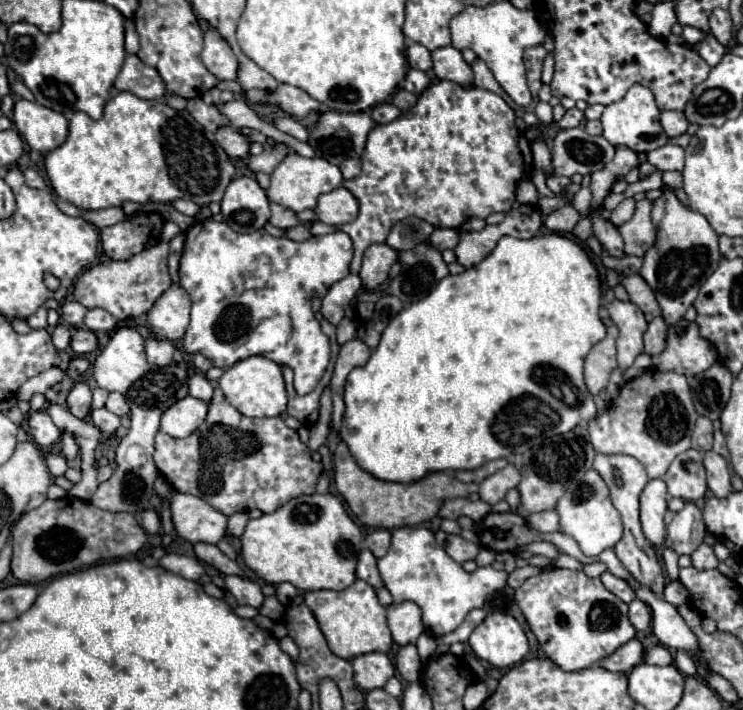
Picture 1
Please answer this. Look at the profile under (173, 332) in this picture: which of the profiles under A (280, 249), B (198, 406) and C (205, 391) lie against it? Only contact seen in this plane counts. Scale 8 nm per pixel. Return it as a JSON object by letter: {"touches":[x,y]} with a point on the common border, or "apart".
{"A":{"touches":[189,310]},"B":"apart","C":"apart"}

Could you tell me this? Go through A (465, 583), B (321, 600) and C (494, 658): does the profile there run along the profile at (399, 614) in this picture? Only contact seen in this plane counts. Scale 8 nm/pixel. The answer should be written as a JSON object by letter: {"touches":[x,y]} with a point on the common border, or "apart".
{"A":{"touches":[418,606]},"B":{"touches":[389,628]},"C":"apart"}

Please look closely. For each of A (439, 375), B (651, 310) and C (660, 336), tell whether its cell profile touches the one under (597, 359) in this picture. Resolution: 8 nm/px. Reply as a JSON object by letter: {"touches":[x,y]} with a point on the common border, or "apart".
{"A":{"touches":[590,350]},"B":"apart","C":"apart"}

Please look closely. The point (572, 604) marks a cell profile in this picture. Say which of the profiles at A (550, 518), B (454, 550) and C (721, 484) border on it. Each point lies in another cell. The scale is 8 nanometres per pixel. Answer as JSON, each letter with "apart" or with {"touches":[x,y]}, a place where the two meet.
{"A":"apart","B":"apart","C":"apart"}

